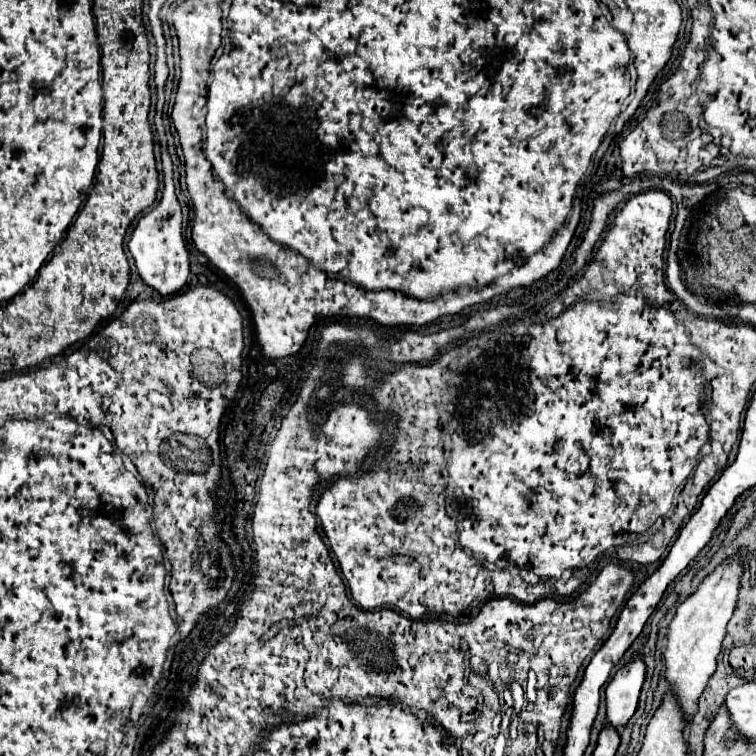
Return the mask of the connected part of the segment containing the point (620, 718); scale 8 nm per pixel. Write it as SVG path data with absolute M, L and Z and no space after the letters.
M636 658L626 666L622 666L610 680L606 688L606 708L608 708L606 714L608 722L614 728L624 726L634 716L644 674L646 674L646 664L644 660Z

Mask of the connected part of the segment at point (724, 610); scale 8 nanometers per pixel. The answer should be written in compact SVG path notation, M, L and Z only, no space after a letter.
M738 556L720 564L702 584L700 588L688 596L676 610L674 620L668 628L668 642L666 642L666 682L668 690L678 700L678 708L684 712L684 722L690 722L698 710L698 698L706 688L706 682L716 670L716 658L726 636L726 624L732 618L732 612L738 602L738 588L740 588L742 566Z

